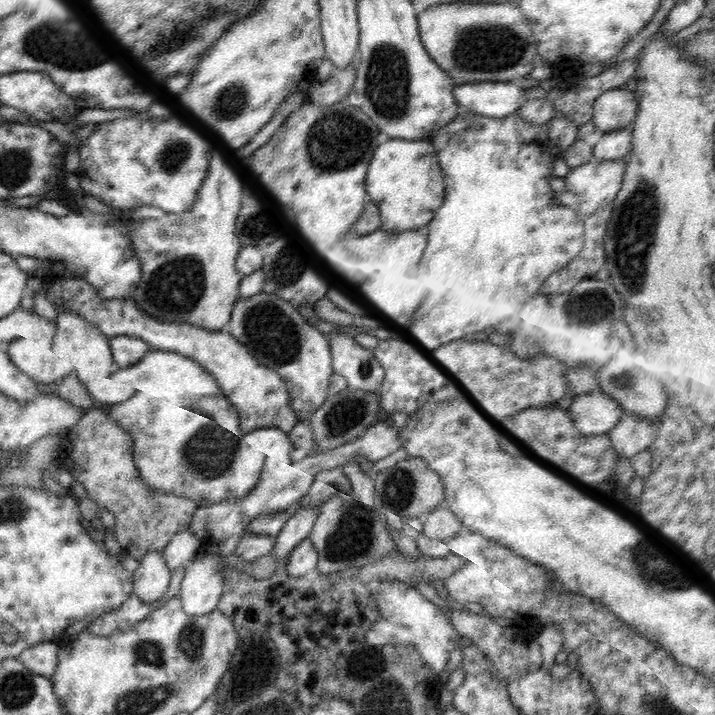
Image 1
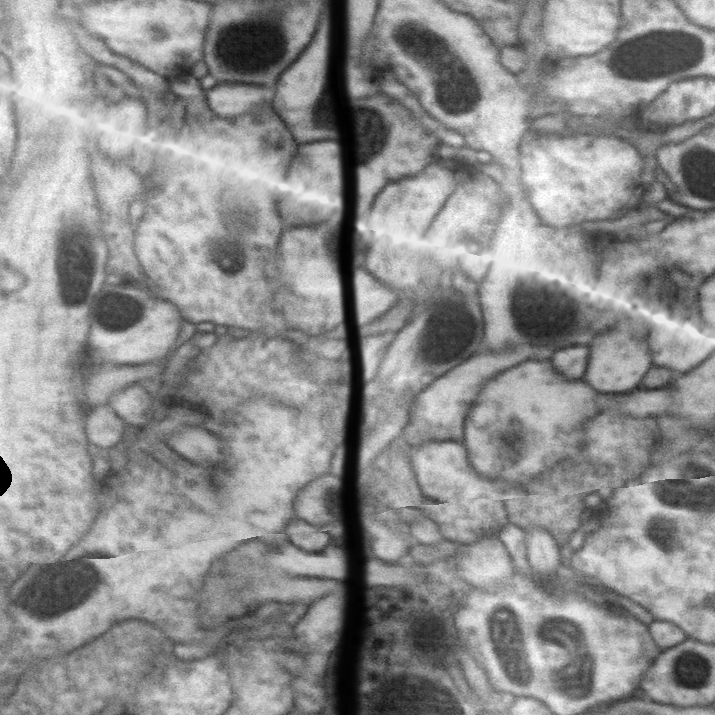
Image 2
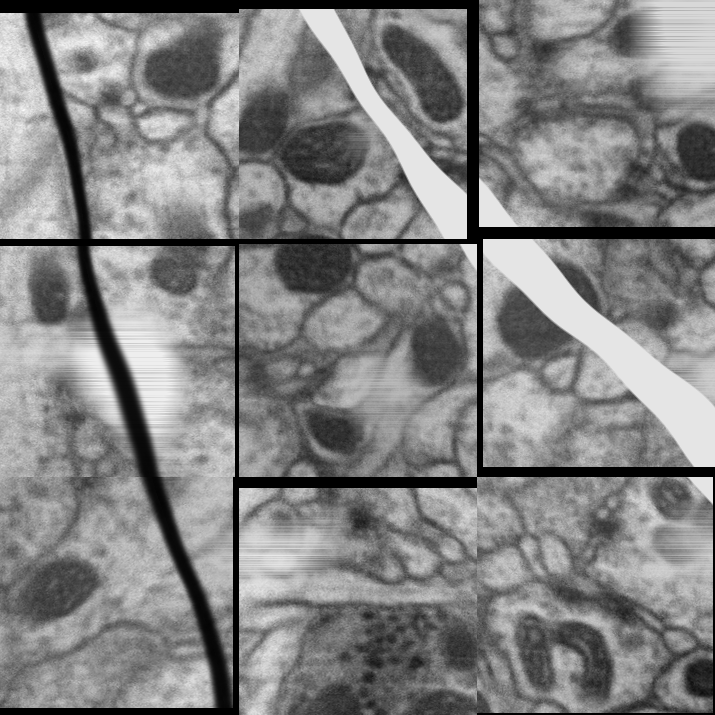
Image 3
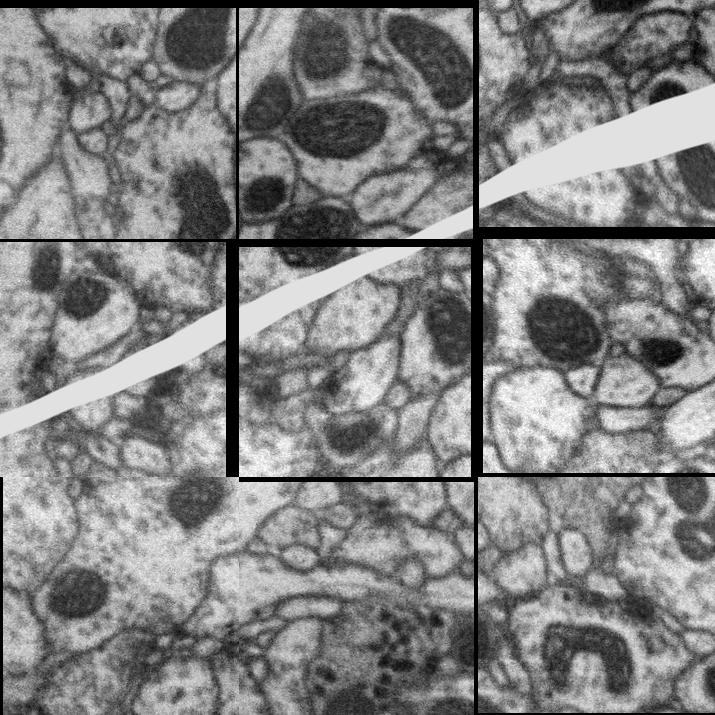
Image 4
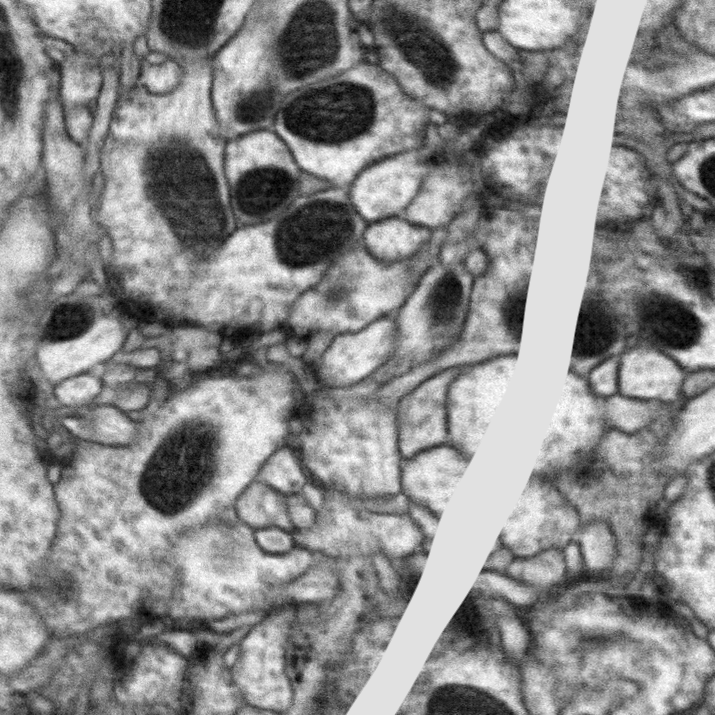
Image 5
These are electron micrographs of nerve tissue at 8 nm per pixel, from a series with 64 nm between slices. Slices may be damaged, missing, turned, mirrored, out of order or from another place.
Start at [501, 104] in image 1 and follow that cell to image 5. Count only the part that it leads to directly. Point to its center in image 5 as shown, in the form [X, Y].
[160, 79]

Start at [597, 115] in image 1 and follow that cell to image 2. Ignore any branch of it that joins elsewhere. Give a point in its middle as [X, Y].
[125, 121]

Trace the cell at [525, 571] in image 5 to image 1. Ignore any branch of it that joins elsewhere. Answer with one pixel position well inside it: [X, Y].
[200, 591]

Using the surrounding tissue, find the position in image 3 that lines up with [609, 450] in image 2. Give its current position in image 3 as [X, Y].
[596, 460]

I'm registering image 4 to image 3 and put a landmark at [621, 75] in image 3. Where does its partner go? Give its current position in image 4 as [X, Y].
[595, 42]

